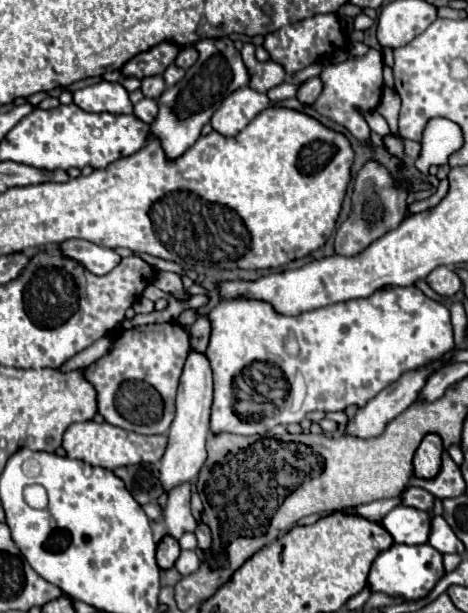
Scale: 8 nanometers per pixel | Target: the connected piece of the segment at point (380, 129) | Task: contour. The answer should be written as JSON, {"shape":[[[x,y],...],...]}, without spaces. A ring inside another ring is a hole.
{"shape":[[[374,110],[374,114],[366,114],[366,120],[368,120],[368,124],[370,124],[370,130],[376,132],[376,134],[380,134],[380,136],[386,136],[386,134],[390,132],[384,116],[380,116],[376,110]],[[370,116],[372,116],[372,118],[370,118]],[[372,120],[374,120],[374,122],[372,122]]]}

